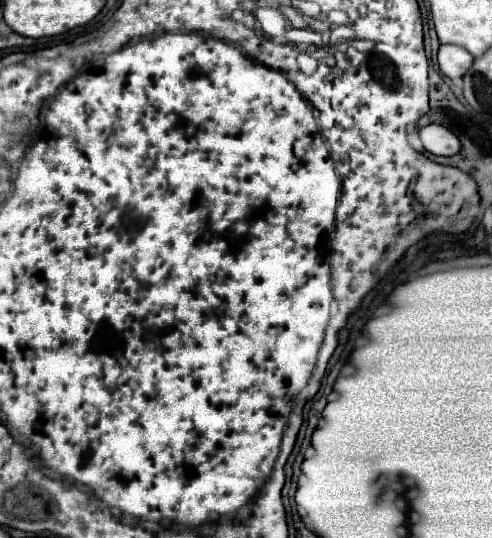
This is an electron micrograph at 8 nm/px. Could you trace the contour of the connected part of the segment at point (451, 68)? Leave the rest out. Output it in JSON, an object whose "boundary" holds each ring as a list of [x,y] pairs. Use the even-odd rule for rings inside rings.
{"boundary":[[[440,45],[440,51],[438,51],[438,65],[440,65],[440,71],[450,77],[450,79],[462,79],[464,73],[468,71],[468,65],[472,65],[474,57],[458,47],[458,45]]]}

